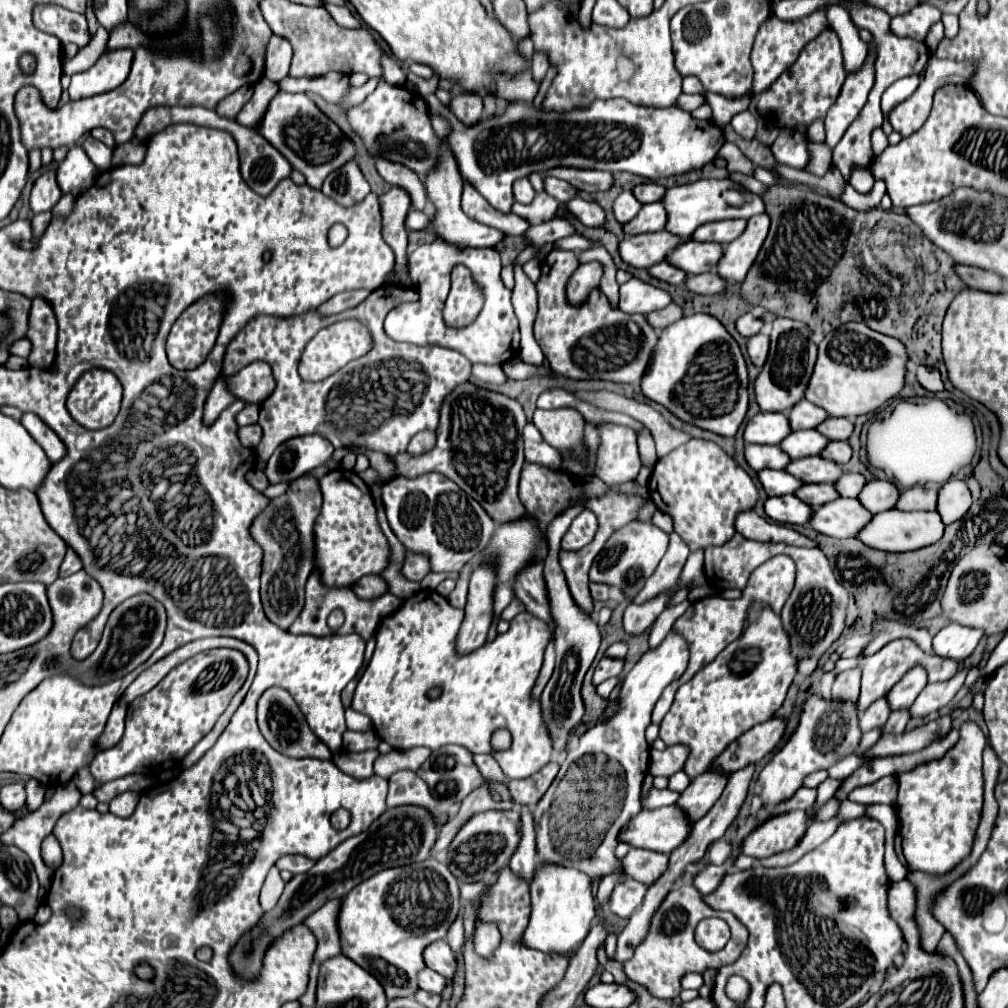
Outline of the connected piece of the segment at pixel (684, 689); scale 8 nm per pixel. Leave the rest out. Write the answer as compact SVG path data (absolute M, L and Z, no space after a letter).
M755 602L755 606L749 608L749 618L745 622L743 634L735 642L731 642L711 664L703 666L689 682L685 682L677 690L671 710L661 722L659 738L667 746L683 744L689 748L689 756L683 766L683 772L693 780L695 776L709 770L713 760L731 742L735 742L753 726L767 722L781 708L785 694L795 678L795 672L797 672L797 662L793 662L793 656L789 654L789 638L781 626L781 618L773 610L769 610L769 606Z

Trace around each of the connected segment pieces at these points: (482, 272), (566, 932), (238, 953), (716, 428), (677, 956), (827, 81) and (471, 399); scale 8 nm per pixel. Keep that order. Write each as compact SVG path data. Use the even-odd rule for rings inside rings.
M433 240L431 244L419 246L409 256L409 272L421 298L417 302L405 302L395 306L385 318L385 332L389 338L411 344L437 344L461 352L471 362L481 364L503 364L517 354L513 348L513 336L519 340L517 316L511 304L511 290L503 286L501 280L501 256L495 248L465 248L459 250L447 240ZM455 264L465 264L471 270L473 282L481 288L483 308L479 316L467 328L451 328L443 320L445 300L451 288L451 268Z
M541 866L531 882L531 918L525 930L525 944L545 954L573 956L595 922L595 898L591 878L579 870Z
M413 804L387 808L365 832L361 832L353 838L347 838L337 848L333 848L327 856L323 856L313 866L313 870L309 870L305 874L297 874L285 884L279 904L271 912L265 912L261 926L255 926L253 930L249 930L249 934L245 934L241 938L241 942L237 942L237 946L233 948L229 960L233 962L235 972L239 972L241 976L247 976L247 978L257 976L259 968L261 968L261 958L263 958L265 946L269 946L269 942L273 942L273 938L281 936L285 928L301 924L305 916L309 916L311 912L321 908L327 900L347 896L357 884L371 878L379 870L427 860L437 838L439 838L439 826L427 808L413 806Z
M703 312L685 316L659 334L653 362L649 364L649 370L641 382L641 390L649 400L663 404L681 420L697 424L721 436L735 436L739 430L749 410L747 386L747 362L739 344L717 318ZM693 366L697 366L697 376L703 382L697 382L693 378ZM695 384L703 388L695 388ZM683 386L689 386L689 396L681 394ZM697 390L703 390L703 394L697 396Z
M695 886L673 888L667 894L667 898L663 900L663 904L659 906L657 914L653 916L649 936L645 938L645 942L641 942L641 946L637 946L633 958L623 964L625 972L627 972L627 976L633 982L647 986L647 990L653 996L673 1000L673 998L679 996L679 992L681 992L681 978L687 972L699 972L701 974L707 968L721 968L721 966L733 964L733 960L739 958L739 954L747 946L749 932L747 932L745 926L741 926L735 920L737 918L731 912L719 912L719 910L713 910L711 906L707 906ZM703 918L721 918L721 920L725 920L729 924L731 938L729 938L729 942L727 942L727 946L723 950L709 952L709 950L701 948L695 942L695 926Z
M825 28L817 38L805 44L797 60L765 92L751 98L749 112L757 118L759 124L755 140L763 146L771 146L779 136L781 126L791 130L799 126L809 128L815 120L825 120L827 110L837 100L843 82L845 82L845 70L843 70L839 36L831 28ZM765 114L771 116L773 120L765 122Z
M467 382L465 386L457 386L457 390L453 390L453 394L449 394L449 398L445 398L445 402L441 406L441 422L437 428L435 448L417 458L411 458L411 456L405 458L405 454L397 454L397 458L393 458L397 462L397 474L411 476L411 478L427 474L427 472L445 474L461 490L465 490L469 496L473 496L495 522L515 520L525 514L525 508L517 496L519 474L521 474L521 468L525 462L523 436L521 436L525 422L527 420L525 420L525 414L523 414L523 408L519 406L519 402L509 400L507 396L491 392L491 390L477 388L471 382Z

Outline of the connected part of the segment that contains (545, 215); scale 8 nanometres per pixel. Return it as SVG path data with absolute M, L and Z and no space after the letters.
M541 192L535 196L535 200L531 204L515 202L513 212L521 218L529 218L531 224L541 224L557 214L557 206L559 206L559 202L553 196L549 196L547 192Z

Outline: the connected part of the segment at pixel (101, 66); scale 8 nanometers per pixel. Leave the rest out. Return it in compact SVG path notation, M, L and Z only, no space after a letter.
M131 48L107 50L89 70L71 76L69 96L71 100L97 96L101 92L117 88L129 74L133 62Z

